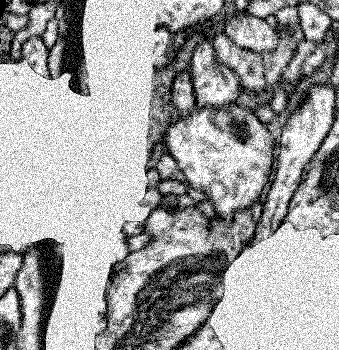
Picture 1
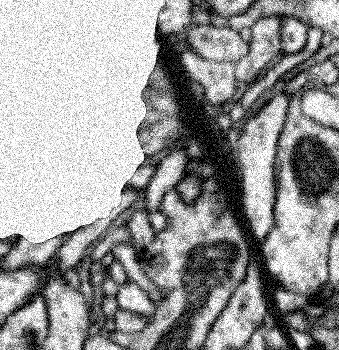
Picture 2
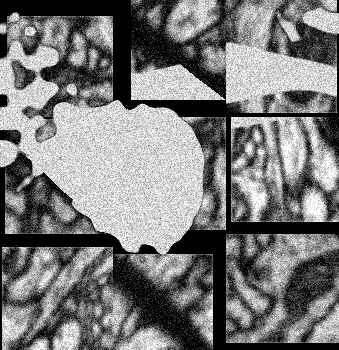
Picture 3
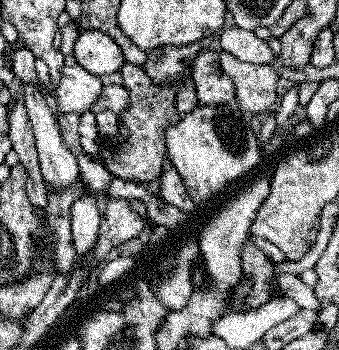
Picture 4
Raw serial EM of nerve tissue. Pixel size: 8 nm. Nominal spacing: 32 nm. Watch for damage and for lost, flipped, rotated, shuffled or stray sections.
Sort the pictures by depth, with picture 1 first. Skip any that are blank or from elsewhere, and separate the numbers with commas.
1, 2, 3, 4

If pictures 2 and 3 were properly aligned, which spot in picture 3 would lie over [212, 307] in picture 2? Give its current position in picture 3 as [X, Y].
[312, 318]

